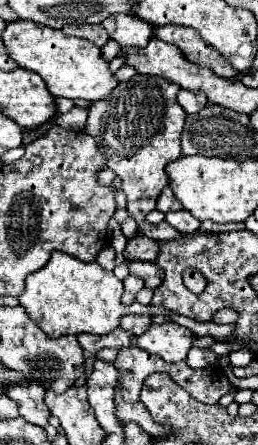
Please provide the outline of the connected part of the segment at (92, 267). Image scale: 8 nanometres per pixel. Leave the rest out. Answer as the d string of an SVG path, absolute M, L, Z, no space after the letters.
M54 251L46 267L32 273L26 279L26 289L18 297L20 305L26 309L26 313L50 335L50 337L62 337L62 335L78 335L78 333L92 333L92 335L108 335L120 325L120 319L126 315L149 314L164 315L172 322L176 322L193 332L196 336L213 336L218 341L223 341L232 333L234 324L215 324L194 321L183 315L175 314L163 307L142 305L138 301L124 305L120 301L122 297L122 281L116 279L112 271L104 271L96 261L82 263L80 259Z

